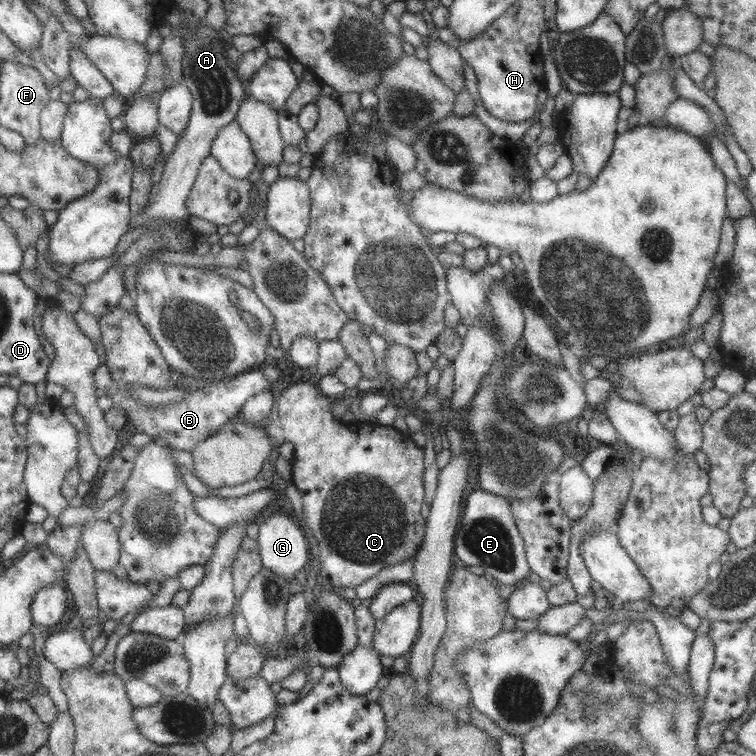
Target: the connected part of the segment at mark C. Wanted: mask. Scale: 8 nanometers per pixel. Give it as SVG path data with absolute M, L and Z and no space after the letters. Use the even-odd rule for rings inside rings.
M315 379L307 381L292 381L290 385L282 392L276 405L276 414L265 423L265 428L274 440L274 448L277 451L284 442L292 442L295 445L296 456L295 466L293 467L293 482L300 490L304 500L304 511L308 525L312 528L322 550L320 558L322 560L322 581L334 584L335 588L358 588L366 582L370 582L374 576L378 576L384 568L408 561L416 556L425 544L427 532L429 529L429 519L422 516L422 508L426 504L426 450L418 446L412 439L412 434L406 431L400 431L394 425L382 425L378 422L366 420L363 423L352 418L338 420L332 413L332 402L335 398L324 394L320 388L316 388Z

